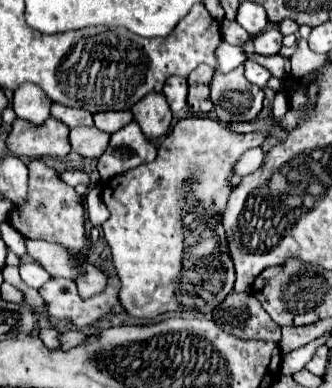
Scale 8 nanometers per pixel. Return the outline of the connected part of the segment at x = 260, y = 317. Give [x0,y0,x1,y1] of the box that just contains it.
[214,293,280,341]

